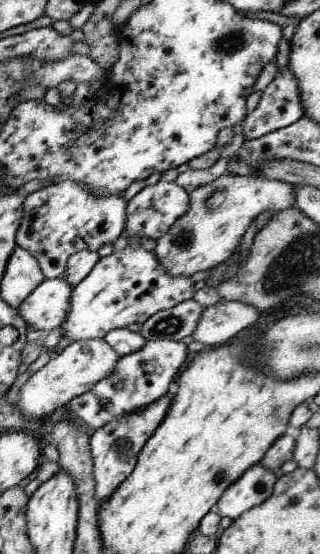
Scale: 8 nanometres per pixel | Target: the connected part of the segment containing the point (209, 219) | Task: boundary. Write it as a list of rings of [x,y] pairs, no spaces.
[[[224,172],[220,179],[198,187],[196,191],[189,193],[189,197],[190,209],[186,211],[186,215],[176,219],[174,225],[171,225],[166,234],[156,240],[156,249],[154,249],[160,264],[166,272],[172,274],[172,277],[190,277],[194,273],[214,269],[216,265],[220,265],[220,263],[224,263],[226,259],[232,257],[234,251],[240,248],[244,233],[248,231],[248,227],[252,225],[252,221],[260,213],[264,213],[264,211],[278,213],[278,211],[284,211],[284,209],[295,206],[294,186],[290,183],[274,181],[264,175],[251,177],[230,172]]]

